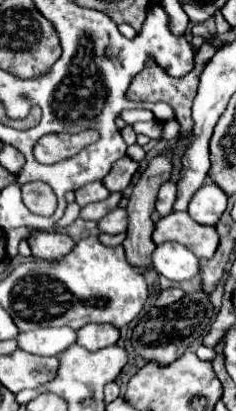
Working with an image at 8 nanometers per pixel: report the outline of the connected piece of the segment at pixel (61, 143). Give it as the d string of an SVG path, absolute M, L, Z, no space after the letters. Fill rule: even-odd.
M82 131L76 135L70 135L70 133L44 135L34 145L34 157L40 163L58 163L62 159L76 155L82 147L94 143L94 137L98 137L96 131Z

